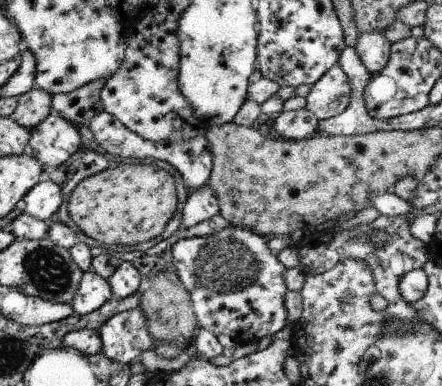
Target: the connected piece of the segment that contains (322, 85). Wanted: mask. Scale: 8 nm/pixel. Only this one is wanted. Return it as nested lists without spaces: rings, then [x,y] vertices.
[[[334,64],[310,86],[305,97],[305,108],[318,121],[324,121],[342,113],[349,101],[349,78]]]

